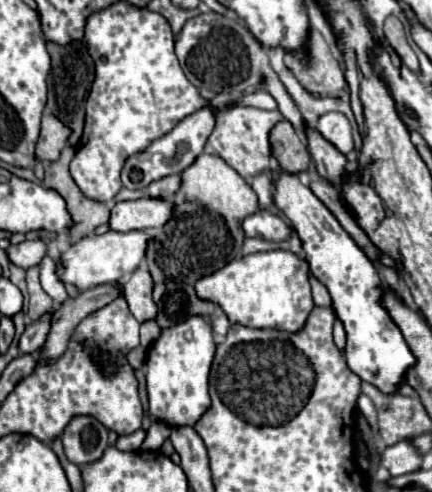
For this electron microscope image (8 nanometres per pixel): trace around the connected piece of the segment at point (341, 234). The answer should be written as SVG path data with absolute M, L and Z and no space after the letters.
M279 172L279 176L273 178L271 184L275 206L291 220L297 236L303 242L309 272L321 284L325 284L333 300L333 310L337 318L345 324L347 346L343 354L347 366L361 380L375 384L385 394L393 394L397 390L397 384L403 382L403 376L407 368L415 362L415 358L407 348L399 328L387 316L387 310L379 304L381 278L375 266L341 228L337 218L325 208L325 204L307 186L303 186L295 174Z

